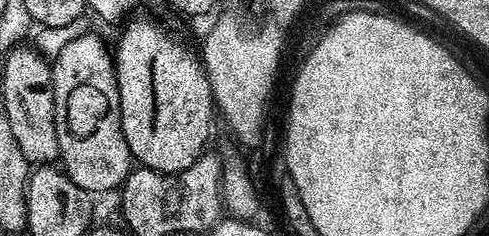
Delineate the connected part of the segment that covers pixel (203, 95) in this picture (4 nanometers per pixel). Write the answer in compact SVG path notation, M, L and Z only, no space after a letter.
M131 18L121 28L122 36L118 39L118 48L113 48L114 76L120 93L120 117L124 137L128 141L131 156L141 166L151 167L154 171L163 171L171 175L188 169L207 150L206 142L210 139L210 130L216 123L216 104L206 69L201 58L194 55L174 35L169 35L158 23L150 19Z

